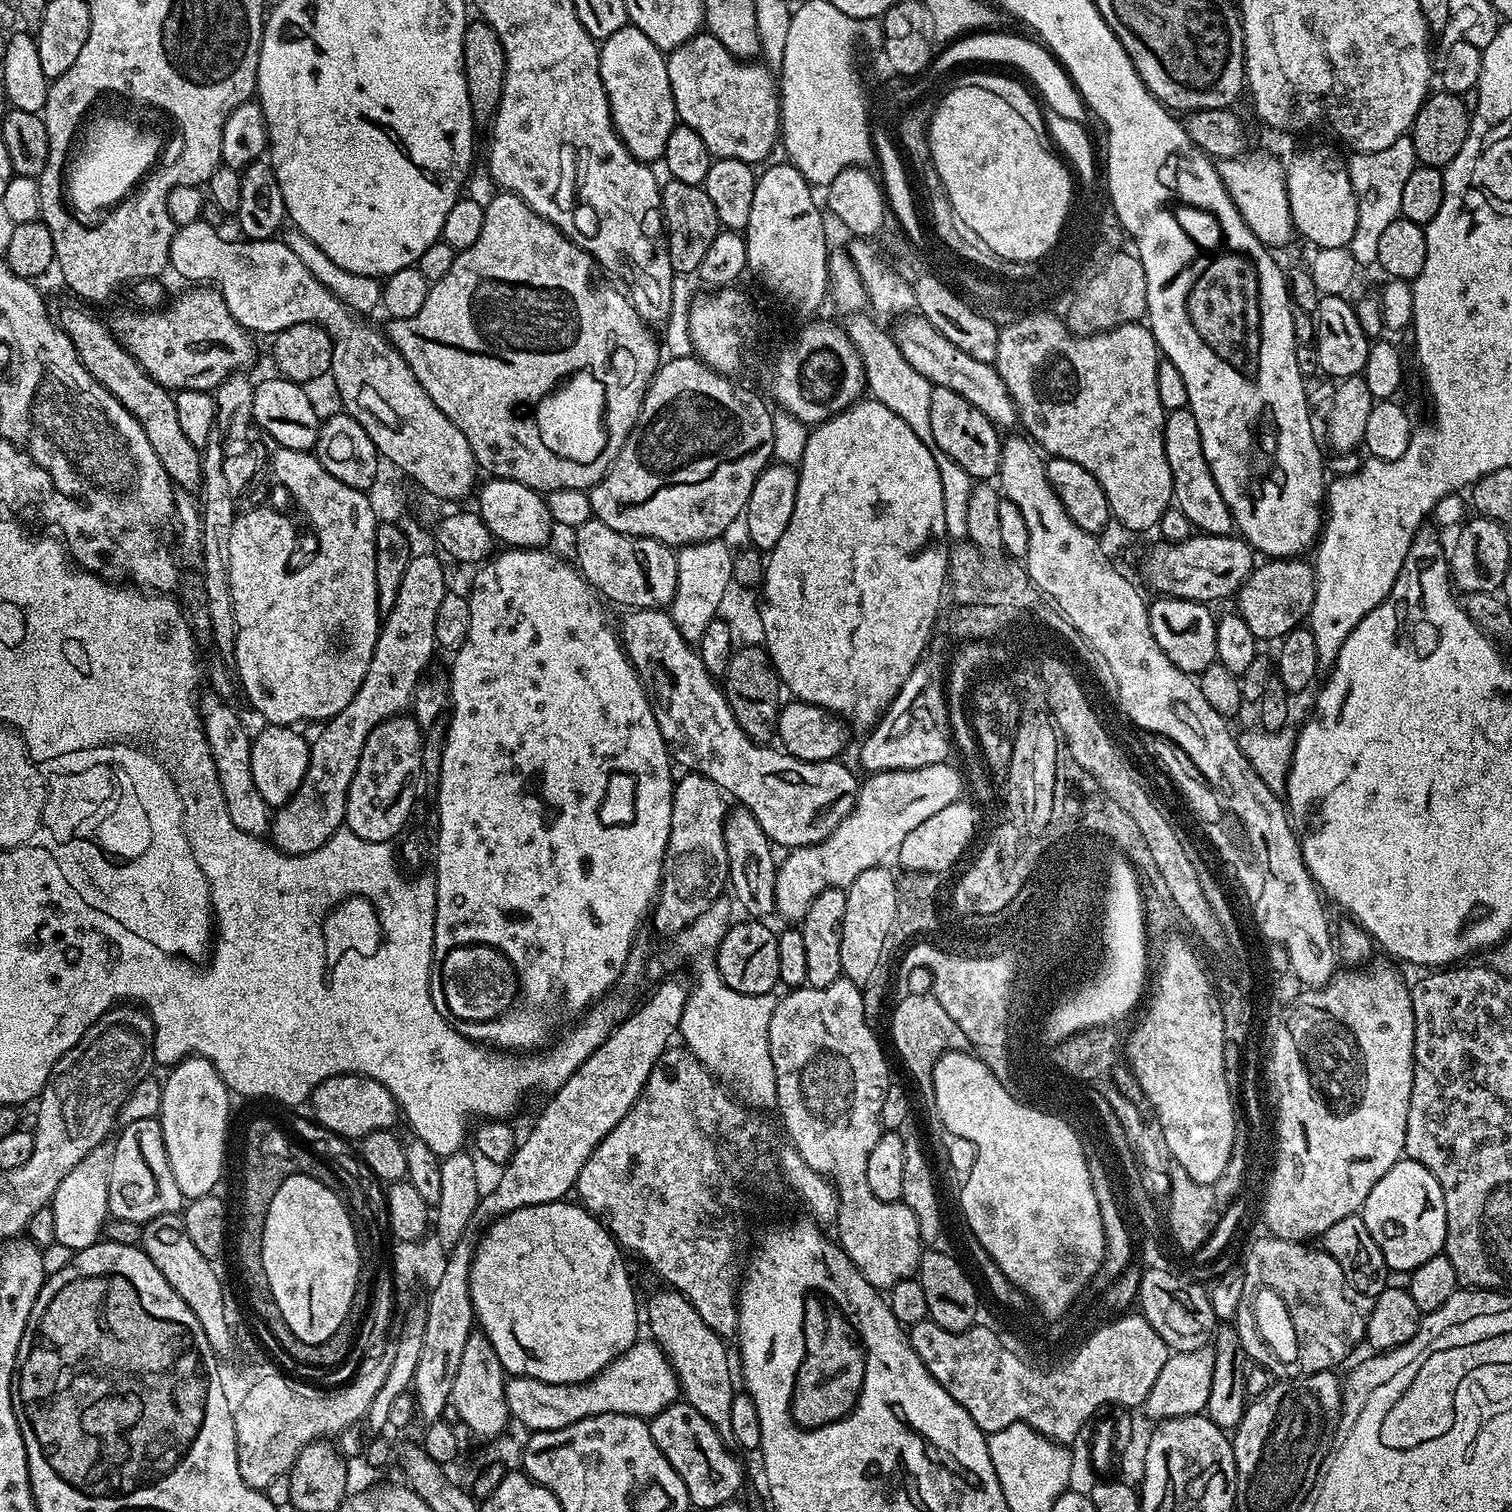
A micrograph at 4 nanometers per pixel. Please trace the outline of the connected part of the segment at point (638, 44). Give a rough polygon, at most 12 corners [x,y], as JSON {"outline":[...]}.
{"outline":[[625,26],[599,45],[612,125],[659,161],[678,123],[665,53]]}

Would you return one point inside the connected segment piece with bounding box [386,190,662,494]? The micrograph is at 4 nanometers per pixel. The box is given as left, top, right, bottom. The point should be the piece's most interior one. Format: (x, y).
(515, 345)

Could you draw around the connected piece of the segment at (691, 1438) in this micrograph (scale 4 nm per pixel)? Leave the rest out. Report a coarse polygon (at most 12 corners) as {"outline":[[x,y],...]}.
{"outline":[[692,1405],[648,1429],[693,1509],[737,1499],[737,1453]]}

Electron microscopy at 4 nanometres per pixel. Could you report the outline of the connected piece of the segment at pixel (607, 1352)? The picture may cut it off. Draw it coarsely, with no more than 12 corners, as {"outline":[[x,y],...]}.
{"outline":[[579,1203],[479,1237],[509,1377],[581,1384],[635,1344],[625,1253]]}

